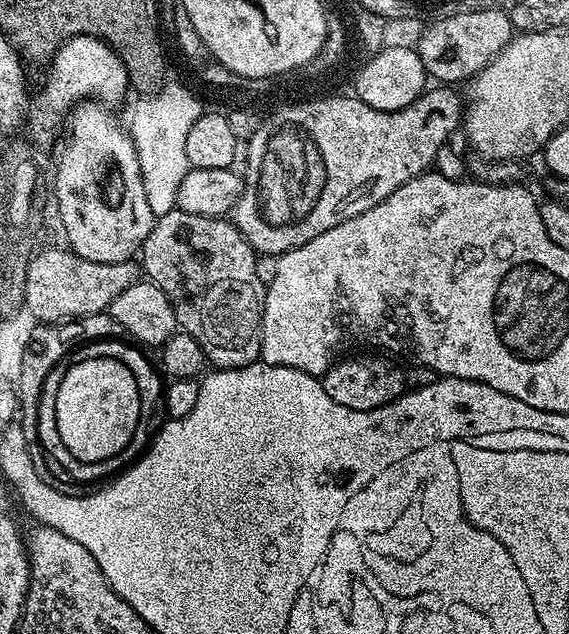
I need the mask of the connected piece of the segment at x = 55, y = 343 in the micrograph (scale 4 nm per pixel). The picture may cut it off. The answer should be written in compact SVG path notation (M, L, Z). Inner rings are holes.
M104 312L102 314L90 314L84 318L76 318L58 324L35 324L35 326L30 327L30 332L28 343L25 345L25 354L22 357L17 425L25 432L29 456L33 456L33 468L37 468L37 476L41 476L41 480L45 480L45 484L49 488L57 488L63 494L69 494L73 490L72 483L62 473L57 472L56 467L43 453L43 445L39 442L37 408L41 400L41 392L45 388L45 380L49 376L49 372L59 361L66 359L72 351L88 342L96 342L99 339L118 339L124 333L124 328L121 324L117 324L117 320L111 318L110 313Z

